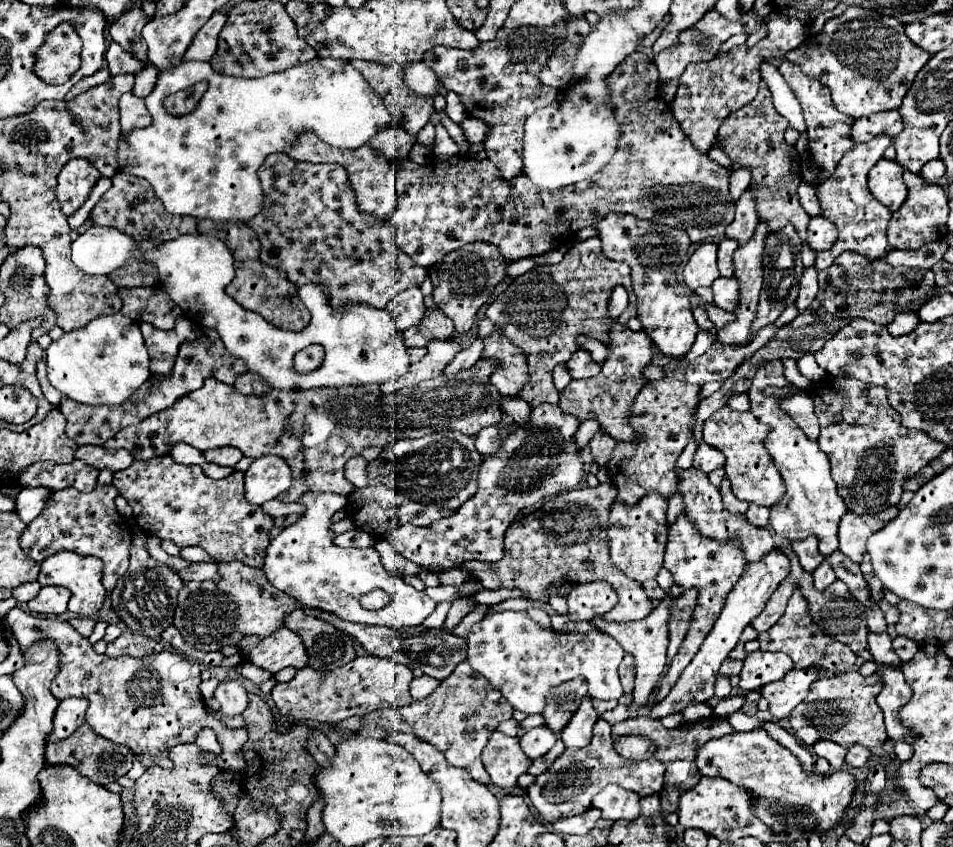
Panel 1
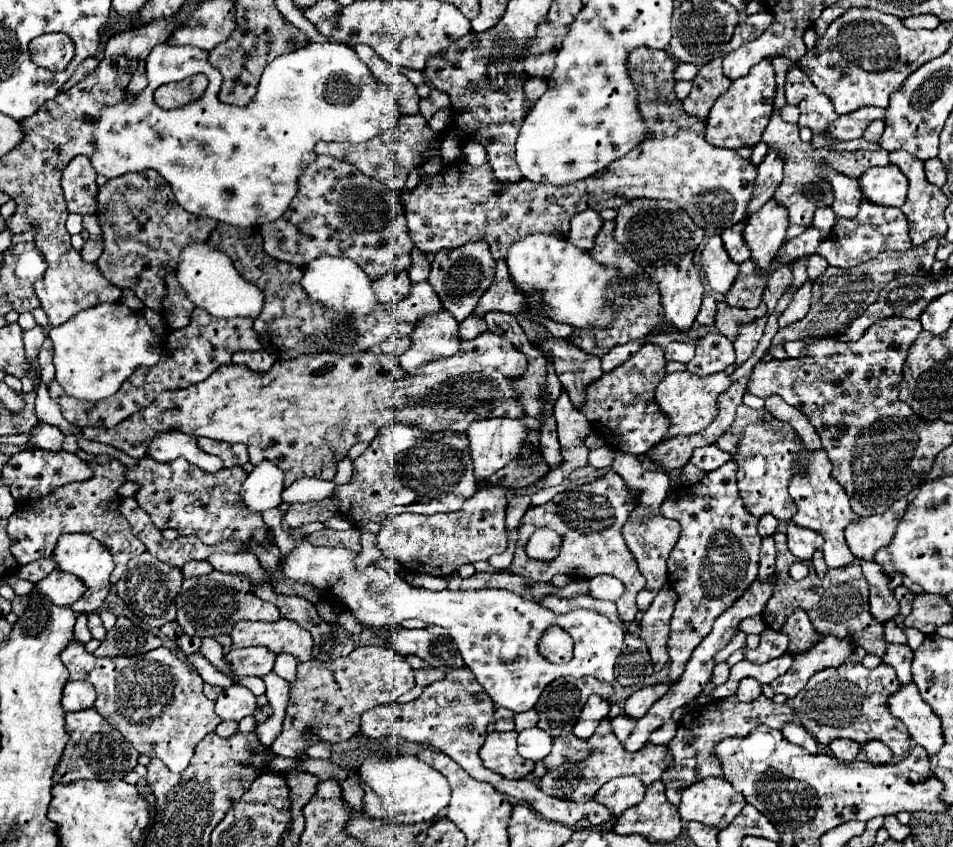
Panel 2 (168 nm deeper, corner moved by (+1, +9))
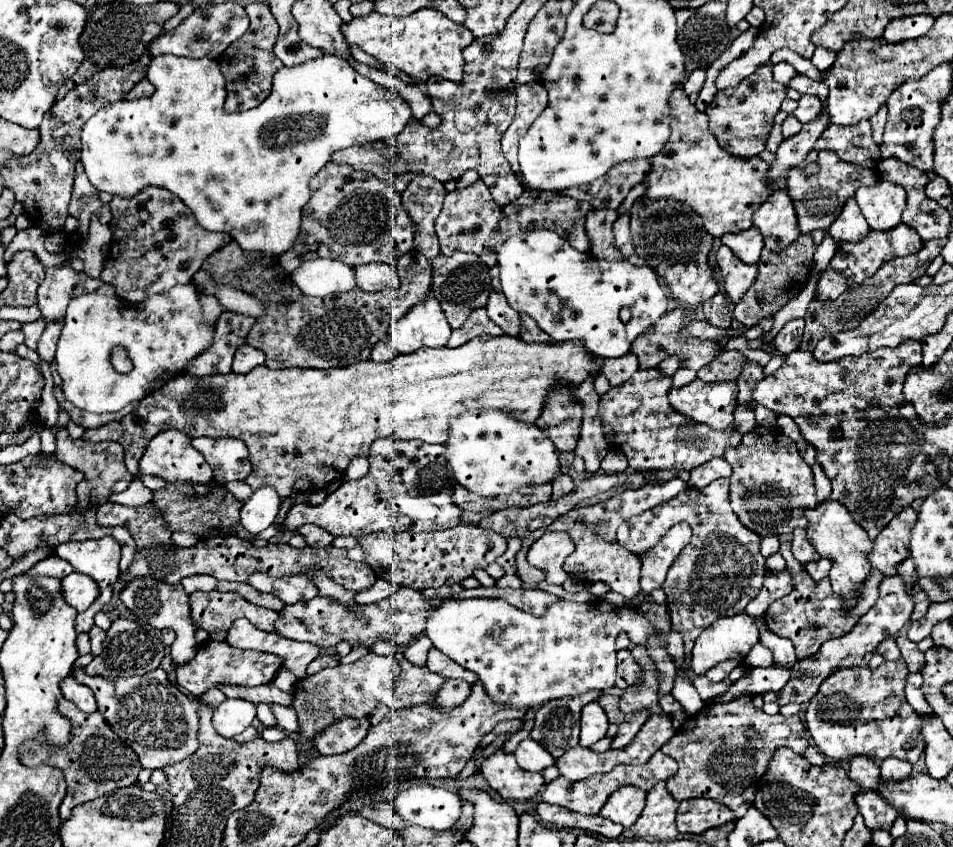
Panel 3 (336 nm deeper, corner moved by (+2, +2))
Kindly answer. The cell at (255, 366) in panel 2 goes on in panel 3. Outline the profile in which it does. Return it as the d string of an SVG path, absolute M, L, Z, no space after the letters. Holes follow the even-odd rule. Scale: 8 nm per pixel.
M241 345L235 353L235 359L233 359L233 371L235 373L249 373L251 369L259 367L265 363L265 353L251 347L251 345Z

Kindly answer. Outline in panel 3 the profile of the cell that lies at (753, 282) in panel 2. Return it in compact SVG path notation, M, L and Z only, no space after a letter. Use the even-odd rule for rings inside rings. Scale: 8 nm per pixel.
M799 235L797 241L793 241L785 251L773 253L773 251L763 251L759 259L759 275L753 283L753 287L745 293L745 297L737 303L733 315L743 327L755 327L761 319L773 317L783 305L787 305L797 293L803 289L807 283L811 271L813 271L813 253L815 253L815 243L811 235Z

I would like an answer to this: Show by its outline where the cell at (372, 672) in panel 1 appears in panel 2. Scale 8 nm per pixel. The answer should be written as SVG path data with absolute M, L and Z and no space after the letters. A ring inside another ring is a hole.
M362 646L350 652L350 656L330 662L314 658L300 662L298 676L290 682L290 704L282 732L272 742L272 752L288 758L304 752L304 726L310 726L312 732L326 742L344 742L360 730L362 712L378 704L390 704L410 688L414 688L414 670L406 658L390 646Z

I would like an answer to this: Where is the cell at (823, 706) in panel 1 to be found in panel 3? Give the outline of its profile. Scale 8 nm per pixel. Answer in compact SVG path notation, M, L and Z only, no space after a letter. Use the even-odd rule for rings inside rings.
M883 661L877 669L869 667L853 667L835 671L827 677L819 689L819 693L809 701L807 707L807 729L815 741L815 745L831 759L849 761L853 755L865 755L875 761L883 761L887 757L897 757L909 763L917 763L921 753L925 751L925 739L921 739L921 721L919 715L909 707L905 699L905 675L909 675L905 661ZM913 739L917 745L913 749L903 749L903 743Z

